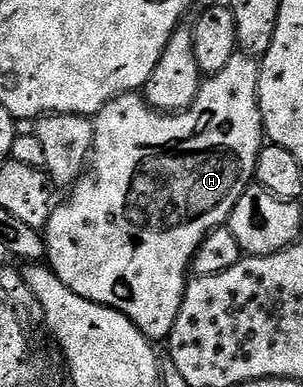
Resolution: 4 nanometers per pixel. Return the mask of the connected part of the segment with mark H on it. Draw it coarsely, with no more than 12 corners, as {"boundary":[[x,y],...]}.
{"boundary":[[258,61],[141,94],[44,226],[67,290],[168,341],[267,140]]}

